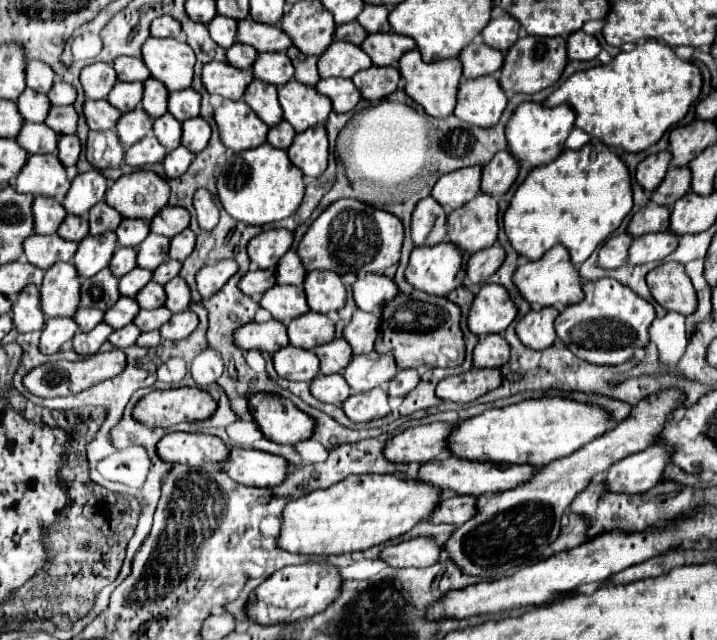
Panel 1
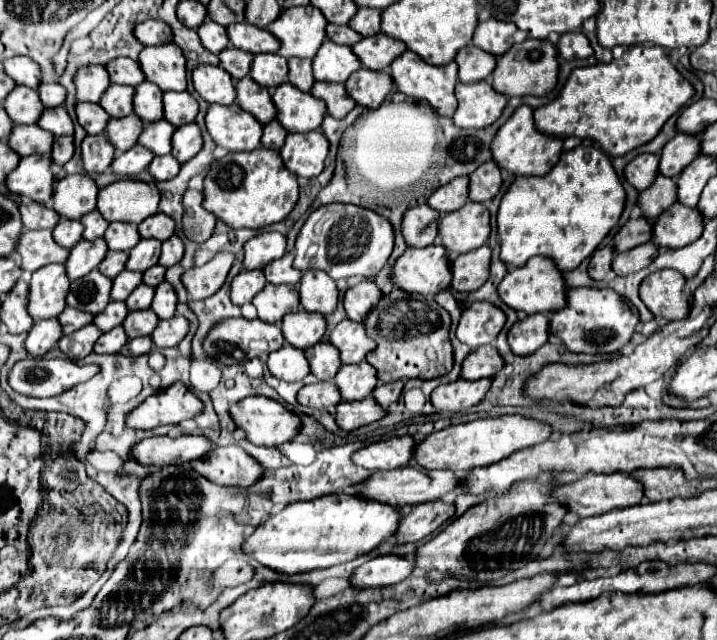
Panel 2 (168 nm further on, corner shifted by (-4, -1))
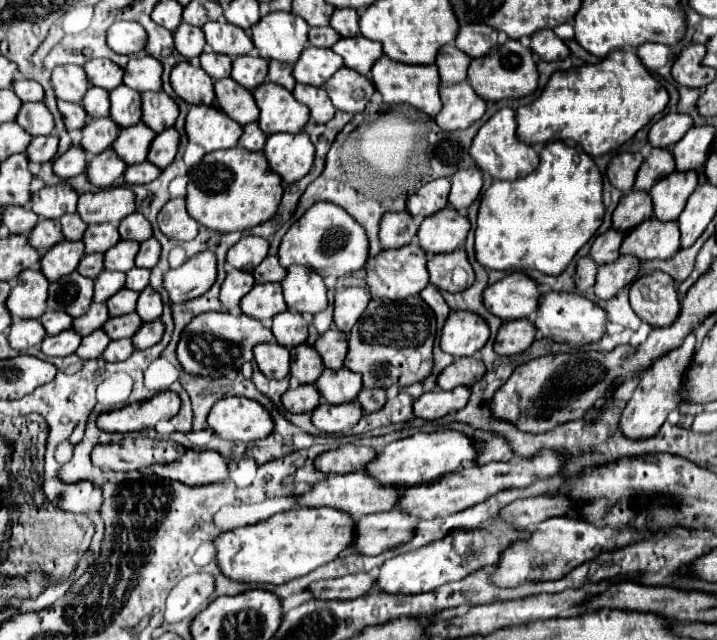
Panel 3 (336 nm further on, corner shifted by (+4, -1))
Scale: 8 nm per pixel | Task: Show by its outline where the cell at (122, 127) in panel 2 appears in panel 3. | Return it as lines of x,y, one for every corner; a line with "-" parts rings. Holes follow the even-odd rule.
94,118
86,124
86,128
82,128
80,146
88,156
96,156
112,146
118,132
120,128
110,118

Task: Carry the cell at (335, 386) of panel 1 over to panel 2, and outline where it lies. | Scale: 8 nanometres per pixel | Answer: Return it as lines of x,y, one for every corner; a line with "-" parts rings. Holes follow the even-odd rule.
316,382
308,384
298,392
298,402
308,408
318,410
330,410
338,406
342,396
338,396
338,390
334,388
334,382

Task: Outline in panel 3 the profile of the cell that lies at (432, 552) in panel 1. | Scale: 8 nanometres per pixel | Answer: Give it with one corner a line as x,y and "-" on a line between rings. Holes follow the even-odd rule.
350,574
334,580
312,582
306,590
318,600
352,600
364,596
374,586
370,574

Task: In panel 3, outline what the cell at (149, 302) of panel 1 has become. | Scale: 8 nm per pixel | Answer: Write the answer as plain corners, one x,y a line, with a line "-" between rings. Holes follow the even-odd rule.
122,288
112,298
108,298
106,306
110,316
122,316
136,310
136,300
138,300
138,292
130,292
128,288

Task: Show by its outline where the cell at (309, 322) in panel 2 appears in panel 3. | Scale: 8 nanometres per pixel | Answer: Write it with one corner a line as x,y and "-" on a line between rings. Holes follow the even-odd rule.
286,310
278,316
274,316
272,332
274,332
274,338
278,344
282,344
286,348
298,346
308,336
308,322
302,318
302,314

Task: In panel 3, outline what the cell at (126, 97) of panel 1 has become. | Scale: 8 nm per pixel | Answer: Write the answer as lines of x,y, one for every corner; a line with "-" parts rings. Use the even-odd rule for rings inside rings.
90,86
84,100
82,100
82,106
86,110
86,114
90,118
104,118
108,116
110,112
110,100
108,100
108,92
104,88
96,88
96,86

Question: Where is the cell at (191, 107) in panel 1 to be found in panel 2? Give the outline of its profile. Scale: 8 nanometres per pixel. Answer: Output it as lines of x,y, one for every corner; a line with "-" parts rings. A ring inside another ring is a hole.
164,92
164,118
176,128
194,122
198,102
188,92

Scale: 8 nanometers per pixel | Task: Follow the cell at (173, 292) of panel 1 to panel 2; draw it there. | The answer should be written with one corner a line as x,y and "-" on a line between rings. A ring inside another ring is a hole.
162,282
156,286
156,296
154,296
154,302
152,302
152,310
158,314
158,318
162,320
168,320
176,314
176,306
178,306
178,296
172,288
170,282

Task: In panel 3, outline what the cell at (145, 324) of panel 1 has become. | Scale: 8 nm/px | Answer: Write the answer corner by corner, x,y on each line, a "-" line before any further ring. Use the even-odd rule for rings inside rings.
132,312
118,318
108,318
102,328
110,336
110,340
120,340
120,338
132,338
134,332
140,328
140,324
142,324
140,316

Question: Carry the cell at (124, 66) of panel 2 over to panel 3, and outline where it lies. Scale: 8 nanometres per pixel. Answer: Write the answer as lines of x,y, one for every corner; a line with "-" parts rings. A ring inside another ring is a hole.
108,58
86,62
84,72
86,72
86,78
92,86
104,88
108,92
118,88
122,84
122,76
124,76
124,70

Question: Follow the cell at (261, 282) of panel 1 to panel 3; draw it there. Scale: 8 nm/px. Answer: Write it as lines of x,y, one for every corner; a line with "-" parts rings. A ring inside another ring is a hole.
230,270
226,274
226,280
222,282
222,288
220,288
220,302
224,308
234,308
240,304
240,300
252,290
254,286
254,278
250,272
236,272
236,270

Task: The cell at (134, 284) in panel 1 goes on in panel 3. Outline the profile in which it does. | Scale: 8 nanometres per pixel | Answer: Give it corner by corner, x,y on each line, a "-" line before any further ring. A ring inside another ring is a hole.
102,270
100,276
94,280
94,302
106,302
124,286
124,282
126,282
126,276
122,272

